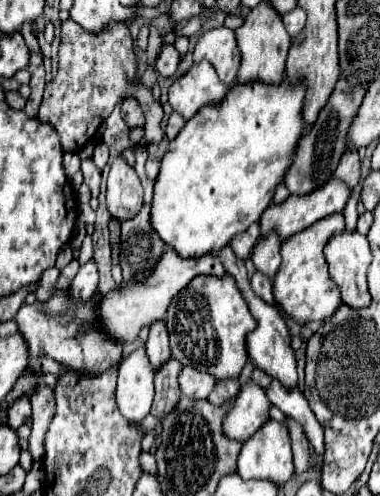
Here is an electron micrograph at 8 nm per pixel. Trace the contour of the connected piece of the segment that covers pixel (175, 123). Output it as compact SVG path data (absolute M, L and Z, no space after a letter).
M171 113L171 117L169 117L169 123L167 123L167 127L165 127L165 135L169 137L169 139L175 139L175 135L181 131L181 127L185 125L185 119L183 117L179 117L177 113Z

